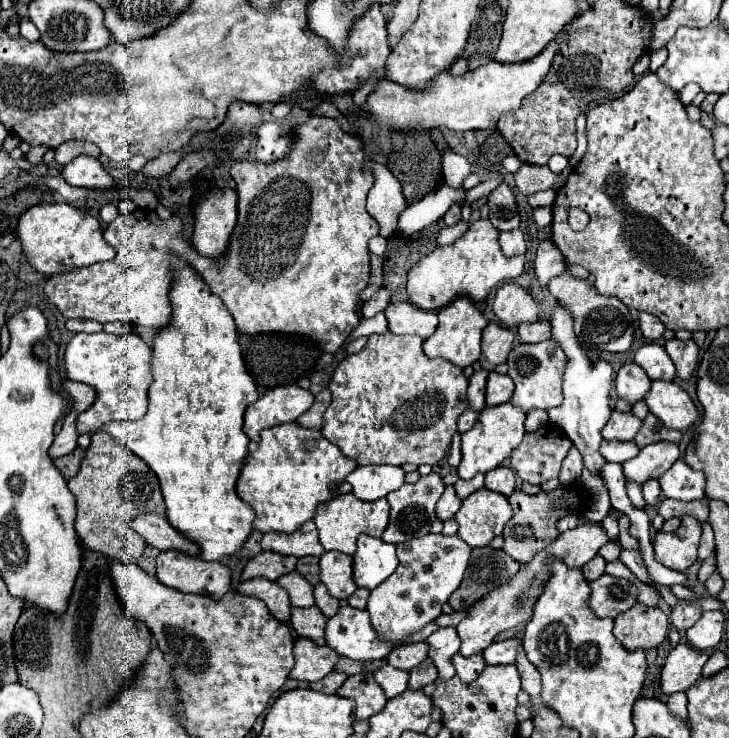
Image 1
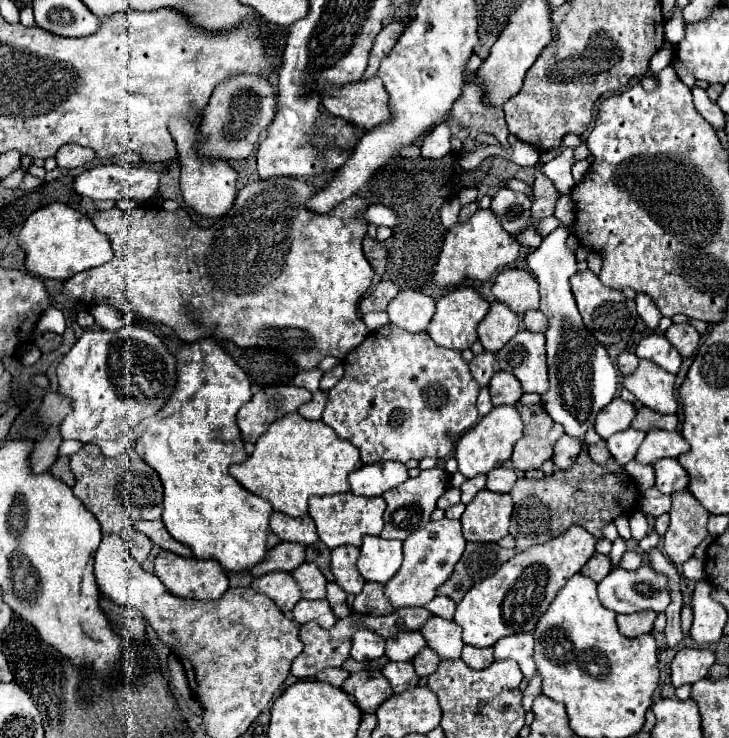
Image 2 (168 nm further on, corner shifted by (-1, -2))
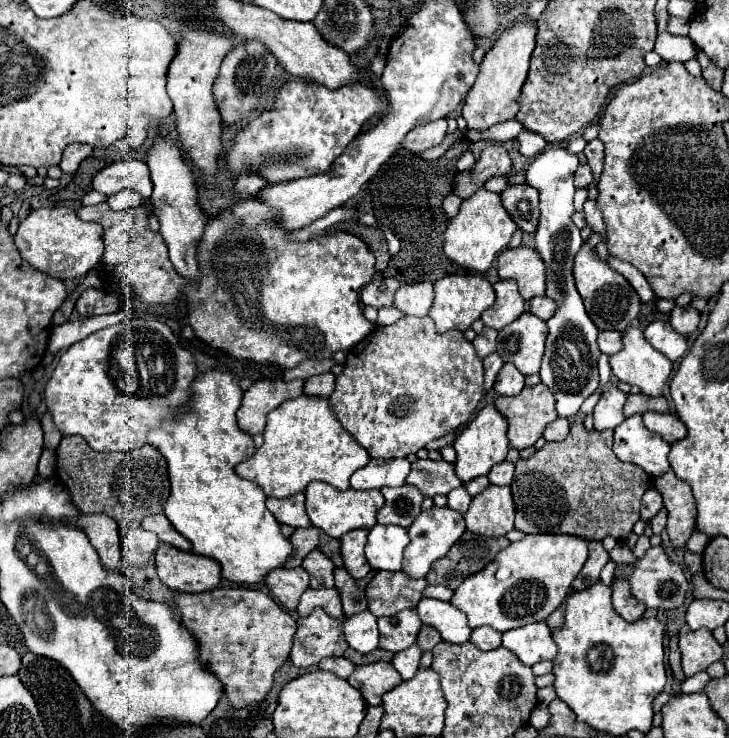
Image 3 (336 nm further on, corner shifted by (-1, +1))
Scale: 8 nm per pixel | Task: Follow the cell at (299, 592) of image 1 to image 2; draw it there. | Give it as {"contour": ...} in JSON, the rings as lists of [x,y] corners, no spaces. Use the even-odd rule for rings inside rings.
{"contour":[[[304,562],[290,574],[298,582],[304,600],[322,600],[326,596],[326,578],[322,576],[322,572],[318,570],[316,564]]]}

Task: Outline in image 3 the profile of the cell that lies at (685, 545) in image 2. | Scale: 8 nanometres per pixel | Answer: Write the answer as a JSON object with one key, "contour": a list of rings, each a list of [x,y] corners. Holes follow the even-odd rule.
{"contour":[[[674,471],[664,473],[664,477],[656,477],[654,487],[660,491],[664,507],[668,511],[666,531],[672,539],[672,545],[684,547],[696,525],[696,503],[692,497],[692,489],[688,483],[680,481]]]}

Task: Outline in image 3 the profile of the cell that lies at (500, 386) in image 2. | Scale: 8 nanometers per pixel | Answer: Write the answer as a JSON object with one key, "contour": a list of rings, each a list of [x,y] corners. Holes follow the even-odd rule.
{"contour":[[[504,363],[504,367],[500,369],[496,383],[494,383],[494,391],[498,395],[518,395],[524,389],[524,375],[512,365],[512,363]]]}

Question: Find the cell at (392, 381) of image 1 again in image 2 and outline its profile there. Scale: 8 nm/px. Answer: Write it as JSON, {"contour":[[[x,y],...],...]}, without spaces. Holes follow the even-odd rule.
{"contour":[[[388,324],[368,334],[364,344],[344,358],[344,378],[328,392],[322,422],[328,424],[338,438],[356,446],[364,464],[388,460],[406,464],[412,458],[446,458],[454,450],[458,438],[478,422],[478,392],[480,386],[476,386],[476,380],[458,350],[436,346],[426,332],[412,334]]]}

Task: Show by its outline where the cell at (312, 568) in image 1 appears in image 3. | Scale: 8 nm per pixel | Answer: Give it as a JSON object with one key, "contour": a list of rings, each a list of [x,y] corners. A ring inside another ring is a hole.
{"contour":[[[322,535],[320,537],[320,551],[322,553],[326,553],[328,557],[332,557],[332,561],[334,561],[334,565],[336,567],[342,567],[344,565],[344,561],[342,561],[342,555],[340,555],[340,539],[334,539],[334,537],[330,537],[330,535]]]}

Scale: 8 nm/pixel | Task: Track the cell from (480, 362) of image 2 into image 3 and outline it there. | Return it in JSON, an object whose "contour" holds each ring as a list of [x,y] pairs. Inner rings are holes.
{"contour":[[[484,327],[482,333],[478,333],[472,343],[474,343],[474,347],[476,347],[476,353],[484,359],[484,357],[490,355],[492,351],[496,351],[496,331]]]}

